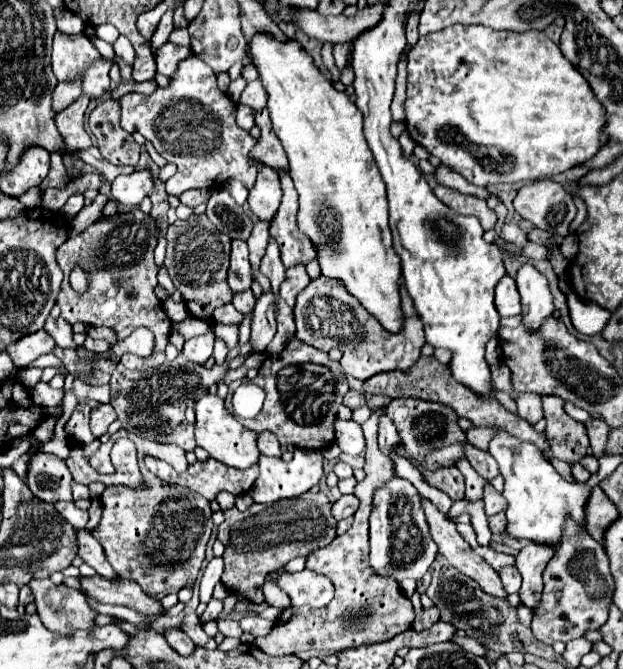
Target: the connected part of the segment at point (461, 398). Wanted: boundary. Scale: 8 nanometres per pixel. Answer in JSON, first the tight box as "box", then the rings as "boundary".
{"box":[364,357,548,451],"boundary":[[[420,357],[420,361],[416,365],[412,365],[412,369],[406,369],[404,373],[378,373],[376,377],[370,377],[368,381],[364,381],[364,393],[378,393],[378,395],[386,395],[390,399],[396,399],[396,397],[418,397],[418,399],[438,401],[438,403],[444,403],[444,405],[450,405],[452,409],[456,409],[456,413],[460,417],[470,419],[476,427],[500,425],[500,427],[508,429],[512,435],[516,435],[518,439],[534,443],[538,449],[548,451],[548,441],[546,441],[544,433],[536,433],[534,427],[528,421],[520,419],[518,415],[512,415],[500,403],[484,401],[476,393],[472,393],[470,389],[464,389],[464,385],[460,385],[460,383],[456,383],[452,379],[448,365],[438,363],[434,357]]]}

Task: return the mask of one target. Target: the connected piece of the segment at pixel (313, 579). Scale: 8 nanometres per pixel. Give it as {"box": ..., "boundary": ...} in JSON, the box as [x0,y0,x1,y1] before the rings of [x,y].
{"box":[277,569,334,607],"boundary":[[[304,569],[300,573],[282,574],[278,577],[277,584],[282,591],[288,593],[294,607],[302,607],[302,605],[324,607],[334,597],[330,579],[310,569]]]}

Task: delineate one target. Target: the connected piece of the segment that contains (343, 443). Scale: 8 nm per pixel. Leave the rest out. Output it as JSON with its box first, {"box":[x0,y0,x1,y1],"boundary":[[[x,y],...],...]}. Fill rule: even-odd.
{"box":[336,421,364,455],"boundary":[[[336,421],[336,445],[342,453],[360,455],[364,451],[364,435],[356,421]]]}

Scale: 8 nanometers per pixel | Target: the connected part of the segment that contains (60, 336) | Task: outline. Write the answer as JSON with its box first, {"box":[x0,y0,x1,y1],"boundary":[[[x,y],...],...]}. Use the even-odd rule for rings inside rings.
{"box":[44,317,76,349],"boundary":[[[48,317],[44,329],[54,337],[54,341],[60,347],[72,347],[72,349],[76,347],[74,341],[72,341],[72,325],[68,325],[68,321],[64,321],[62,317],[58,317],[58,319]]]}

